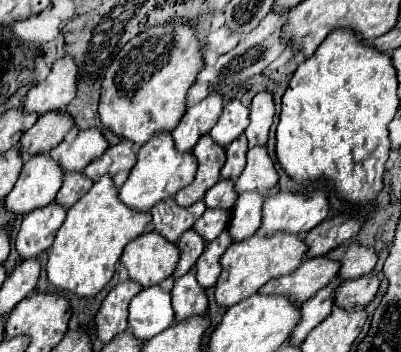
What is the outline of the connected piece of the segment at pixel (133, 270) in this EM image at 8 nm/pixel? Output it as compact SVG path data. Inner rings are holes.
M147 232L125 246L121 264L127 268L129 278L143 288L155 286L169 278L177 266L179 250L157 232Z

